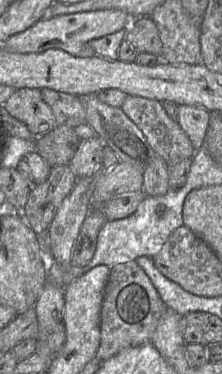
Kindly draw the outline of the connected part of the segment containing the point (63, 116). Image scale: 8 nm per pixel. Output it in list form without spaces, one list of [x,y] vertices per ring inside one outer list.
[[[49,88],[40,89],[43,101],[53,112],[57,126],[76,127],[86,123],[85,109],[78,96]]]

